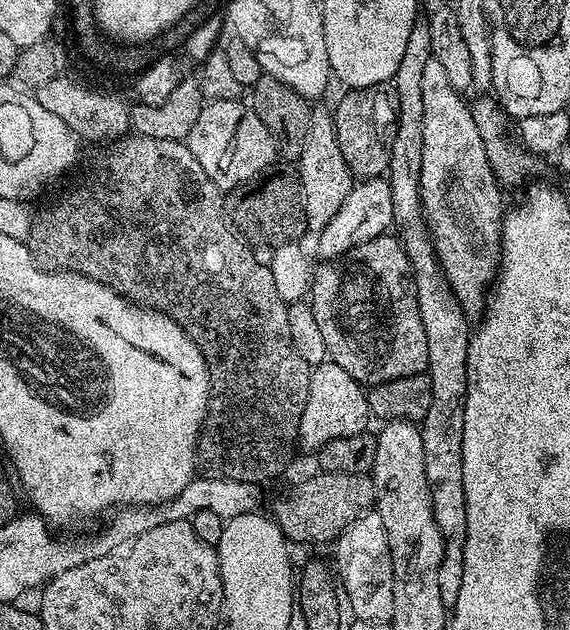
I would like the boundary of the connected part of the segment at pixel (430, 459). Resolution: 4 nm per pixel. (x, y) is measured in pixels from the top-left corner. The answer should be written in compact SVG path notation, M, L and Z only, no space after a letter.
M426 25L415 26L414 35L410 38L408 49L404 53L404 61L400 61L400 69L396 69L394 78L392 80L394 88L396 89L396 97L400 97L400 109L398 110L398 128L394 134L394 140L390 143L390 169L388 178L390 181L390 188L392 189L392 213L394 214L393 226L395 228L402 227L400 230L400 238L402 241L402 248L408 253L410 264L414 270L414 284L418 290L418 304L420 305L420 321L424 321L424 333L428 337L428 365L426 371L432 381L432 405L428 405L428 413L422 418L420 430L422 433L422 440L424 441L424 469L428 477L428 489L432 493L432 513L436 517L436 525L442 534L444 541L444 557L440 561L440 569L438 570L438 580L440 581L440 597L444 601L444 605L448 609L454 608L456 605L456 597L460 597L460 581L464 581L464 545L466 544L466 502L464 501L464 469L462 468L462 450L464 449L464 409L466 408L466 382L468 381L468 349L470 348L470 337L472 334L472 323L468 320L468 313L462 308L462 303L456 297L456 293L450 287L450 282L446 280L446 274L442 271L442 263L438 260L438 254L434 248L434 238L430 236L430 225L426 222L426 213L422 209L422 194L420 193L420 167L424 165L424 88L422 86L424 78L424 68L428 66L428 61L432 58L430 50L430 29Z

